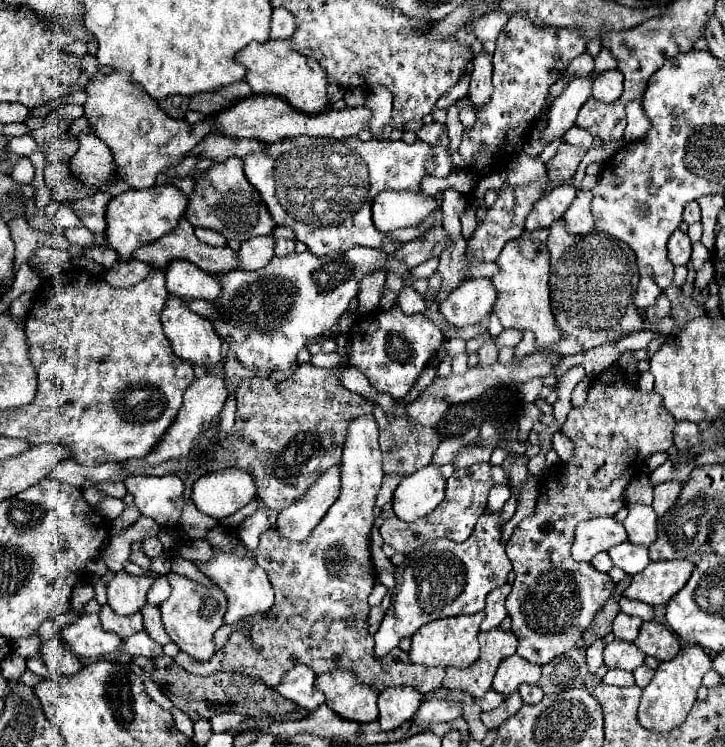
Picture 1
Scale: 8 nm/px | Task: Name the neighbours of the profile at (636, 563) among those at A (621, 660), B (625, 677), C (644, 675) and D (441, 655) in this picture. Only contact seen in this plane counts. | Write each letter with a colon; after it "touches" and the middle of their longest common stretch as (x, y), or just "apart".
A: apart
B: apart
C: apart
D: apart

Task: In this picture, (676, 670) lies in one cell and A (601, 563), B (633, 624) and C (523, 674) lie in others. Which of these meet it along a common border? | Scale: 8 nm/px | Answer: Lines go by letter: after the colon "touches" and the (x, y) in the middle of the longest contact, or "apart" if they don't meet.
A: apart
B: apart
C: apart

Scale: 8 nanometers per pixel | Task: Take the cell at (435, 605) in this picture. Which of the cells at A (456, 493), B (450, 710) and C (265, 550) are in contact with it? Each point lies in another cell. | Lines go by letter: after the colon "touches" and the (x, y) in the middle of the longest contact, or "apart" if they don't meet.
A: touches (448, 538)
B: apart
C: touches (373, 650)

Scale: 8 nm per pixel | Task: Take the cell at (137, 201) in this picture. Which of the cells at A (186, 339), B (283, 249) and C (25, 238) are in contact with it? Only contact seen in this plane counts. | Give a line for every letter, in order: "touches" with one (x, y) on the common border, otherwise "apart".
A: apart
B: apart
C: apart

